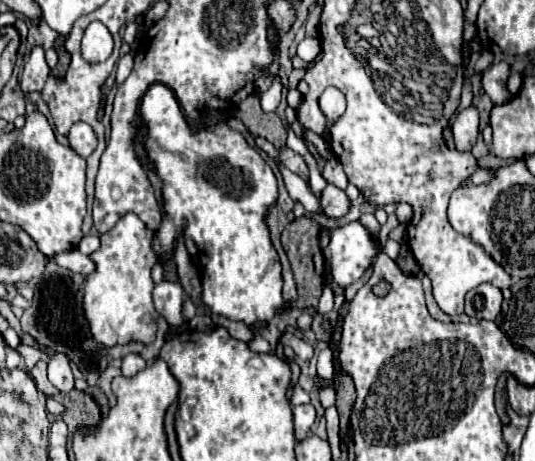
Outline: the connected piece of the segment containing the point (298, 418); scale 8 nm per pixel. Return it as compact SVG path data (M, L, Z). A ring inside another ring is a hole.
M297 405L293 407L293 421L295 421L295 439L297 441L303 441L309 431L311 431L311 425L315 421L315 409L313 405Z

